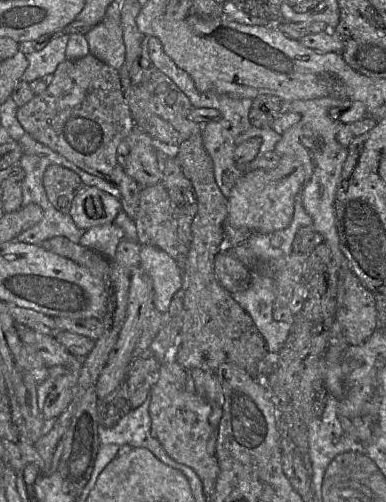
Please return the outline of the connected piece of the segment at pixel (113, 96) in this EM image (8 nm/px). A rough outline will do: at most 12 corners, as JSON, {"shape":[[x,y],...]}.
{"shape":[[66,59],[17,119],[32,138],[120,191],[135,126],[118,70]]}

